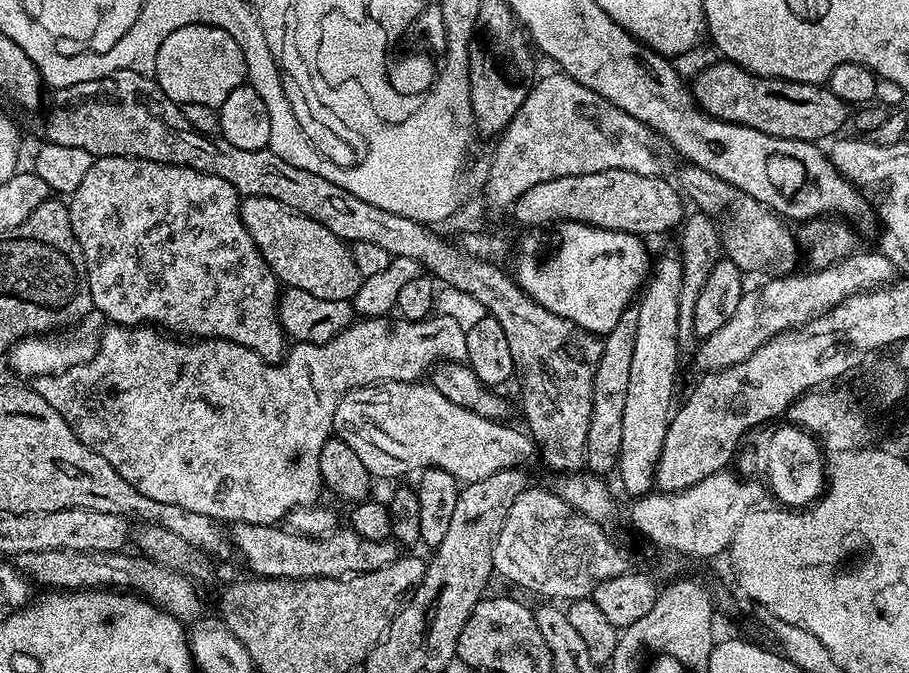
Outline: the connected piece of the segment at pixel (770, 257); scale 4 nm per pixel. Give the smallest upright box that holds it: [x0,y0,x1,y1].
[679,166,798,274]

